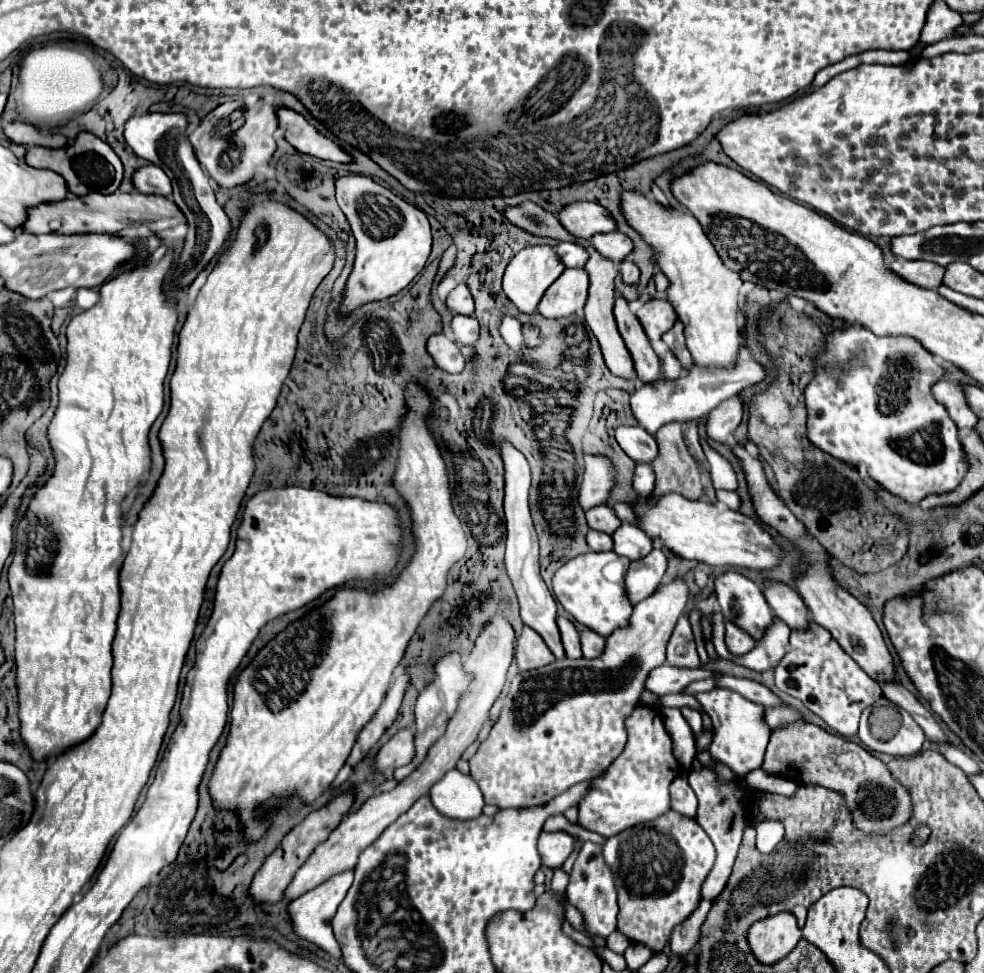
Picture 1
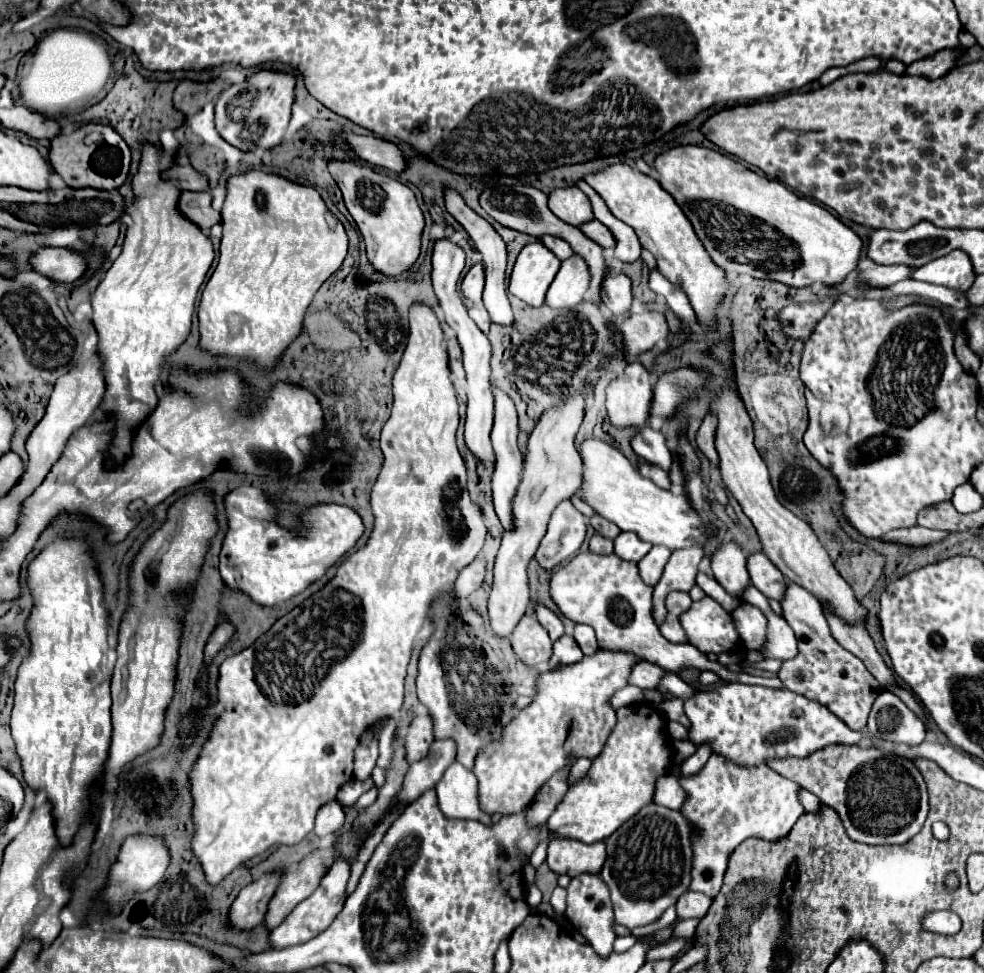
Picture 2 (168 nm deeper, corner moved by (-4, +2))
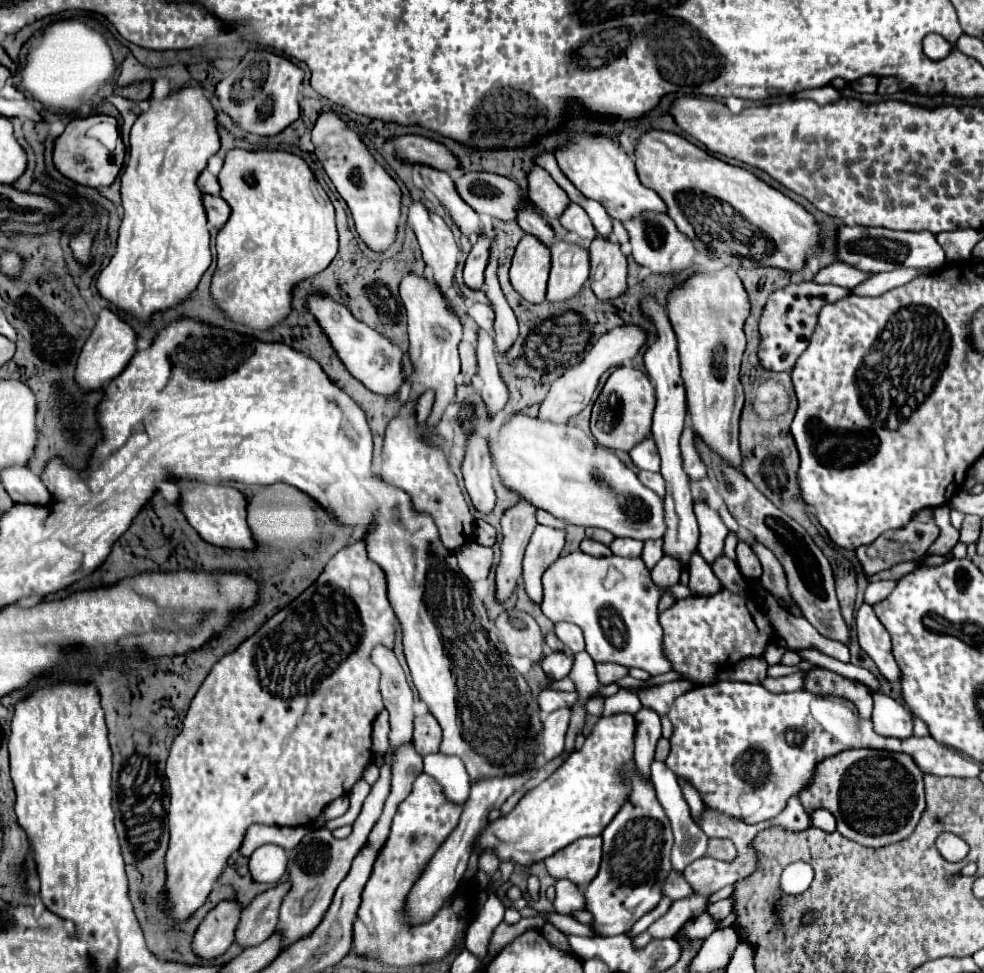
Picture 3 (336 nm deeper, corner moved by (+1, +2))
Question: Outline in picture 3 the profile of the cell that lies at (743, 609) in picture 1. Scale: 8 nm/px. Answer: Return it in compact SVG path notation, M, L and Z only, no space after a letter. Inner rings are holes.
M696 500L694 514L696 514L698 526L700 526L698 552L708 564L714 564L714 560L724 556L724 540L726 540L728 528L724 526L718 512L710 510L704 500Z

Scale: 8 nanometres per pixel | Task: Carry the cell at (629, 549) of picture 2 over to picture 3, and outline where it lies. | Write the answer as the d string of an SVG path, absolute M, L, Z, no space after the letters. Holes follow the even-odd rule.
M614 538L610 544L612 554L616 556L626 556L626 558L638 558L642 554L644 542L634 540L634 538Z

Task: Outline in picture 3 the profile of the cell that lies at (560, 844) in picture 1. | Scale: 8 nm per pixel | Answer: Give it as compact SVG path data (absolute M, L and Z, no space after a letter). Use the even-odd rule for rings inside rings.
M598 836L576 840L574 844L548 856L544 864L550 876L568 878L572 882L578 882L580 886L586 886L598 874L600 858L602 858L602 838Z

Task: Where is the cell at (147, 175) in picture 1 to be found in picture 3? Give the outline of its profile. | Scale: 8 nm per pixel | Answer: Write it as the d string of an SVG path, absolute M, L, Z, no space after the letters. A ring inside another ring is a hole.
M204 170L200 176L198 176L198 190L204 192L204 194L212 194L212 196L218 196L220 194L220 188L218 188L218 180L214 174L210 174L208 170Z

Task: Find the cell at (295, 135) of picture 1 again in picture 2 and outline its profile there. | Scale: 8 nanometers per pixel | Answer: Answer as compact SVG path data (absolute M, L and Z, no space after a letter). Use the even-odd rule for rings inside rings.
M343 134L343 138L347 140L347 144L355 150L355 154L373 164L373 166L381 166L387 168L395 174L407 170L407 160L403 156L403 150L383 138L377 136L357 136L357 134Z

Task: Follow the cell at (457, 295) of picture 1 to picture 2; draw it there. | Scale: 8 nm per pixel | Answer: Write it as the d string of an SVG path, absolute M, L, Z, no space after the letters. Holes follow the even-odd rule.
M483 264L471 266L471 270L467 272L467 276L463 278L463 284L461 284L463 296L465 296L467 300L481 300L483 284L485 284L485 270L483 270Z

